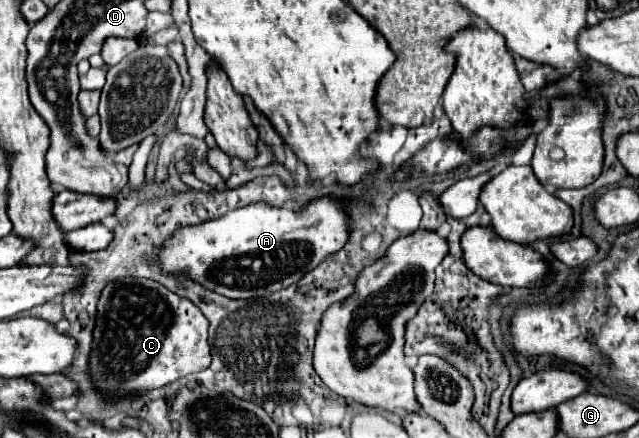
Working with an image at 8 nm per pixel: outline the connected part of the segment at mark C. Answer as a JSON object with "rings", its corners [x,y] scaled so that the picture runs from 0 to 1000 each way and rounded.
{"rings":[[[202,628],[186,632],[161,660],[152,696],[139,852],[155,888],[177,902],[264,879],[286,856],[311,852],[327,838],[324,747],[327,737],[311,701],[252,646]]]}

